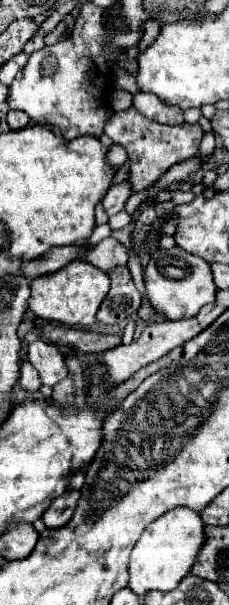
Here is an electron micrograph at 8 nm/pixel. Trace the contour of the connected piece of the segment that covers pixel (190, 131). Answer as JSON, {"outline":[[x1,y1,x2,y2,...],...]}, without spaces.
{"outline":[[129,107,127,111,121,113,113,113,109,117,109,121,105,123,105,135,113,139,113,143,123,145,129,153,131,163,131,173,129,173,129,181,133,185,133,191,143,191,145,187,153,185,163,173,169,171,169,167,173,167,175,163,181,163,193,155,197,155,201,137,203,137,203,129,199,123,189,125,177,125,177,127,169,127,169,125,159,125,147,117,143,117,141,113,137,113,135,107]]}

